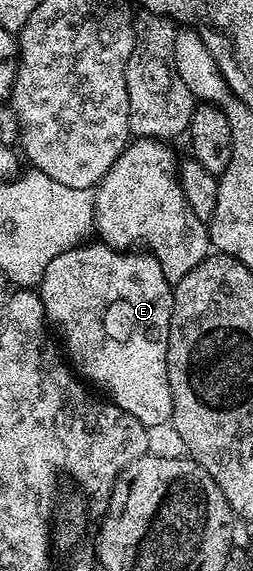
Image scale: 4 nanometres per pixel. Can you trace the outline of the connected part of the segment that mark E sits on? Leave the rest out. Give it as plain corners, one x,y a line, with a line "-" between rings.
102,241
96,243
98,247
89,242
69,248
53,258
45,269
41,294
48,320
59,326
66,358
88,384
100,383
108,391
110,402
125,409
125,413
133,413
133,417
147,427
169,423
173,413
173,393
169,389
167,342
175,300
173,284
166,279
155,255
131,255
135,253
109,247

